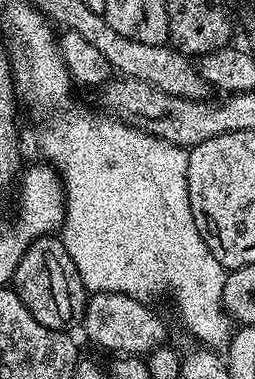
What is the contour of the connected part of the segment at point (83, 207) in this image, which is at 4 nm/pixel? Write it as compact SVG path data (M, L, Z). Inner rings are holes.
M60 113L57 117L52 117L40 129L40 134L36 137L36 145L40 148L40 153L45 162L51 163L57 174L62 178L64 187L64 222L62 224L62 240L70 259L74 259L74 267L78 267L78 275L82 279L85 290L89 294L95 293L121 293L131 294L132 284L136 281L136 253L144 253L140 257L140 281L144 285L153 285L160 293L172 293L176 300L176 309L180 312L180 317L184 320L184 325L197 337L197 342L205 346L223 346L230 337L229 318L222 308L222 298L224 295L224 278L226 270L214 255L206 247L202 235L198 235L198 227L194 227L194 219L190 215L190 199L188 198L188 184L186 183L186 167L188 166L188 150L180 146L162 140L161 137L154 136L153 133L145 133L143 129L137 129L123 121L116 120L111 115L95 117L92 113Z

